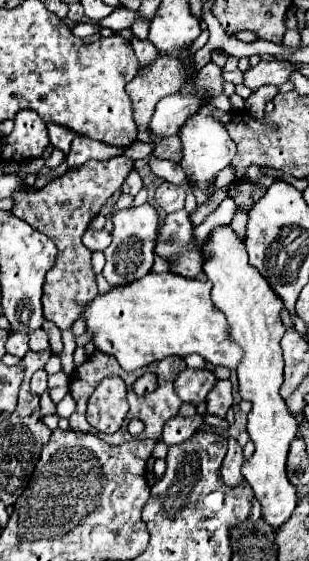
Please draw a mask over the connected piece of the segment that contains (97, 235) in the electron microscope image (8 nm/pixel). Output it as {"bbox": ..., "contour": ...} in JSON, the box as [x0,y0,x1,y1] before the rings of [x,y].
{"bbox":[84,228,110,252],"contour":[[[88,228],[88,232],[84,234],[84,246],[92,252],[94,250],[106,250],[108,244],[110,244],[110,232],[106,228],[102,228],[102,230]]]}

